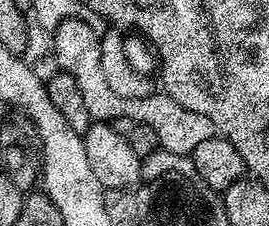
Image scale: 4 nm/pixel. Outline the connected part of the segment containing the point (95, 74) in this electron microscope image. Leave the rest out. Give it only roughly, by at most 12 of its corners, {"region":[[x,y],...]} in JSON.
{"region":[[80,17],[52,33],[100,123],[129,117],[154,127],[160,148],[189,156],[217,131],[167,93],[122,99],[102,71],[101,34]]}

